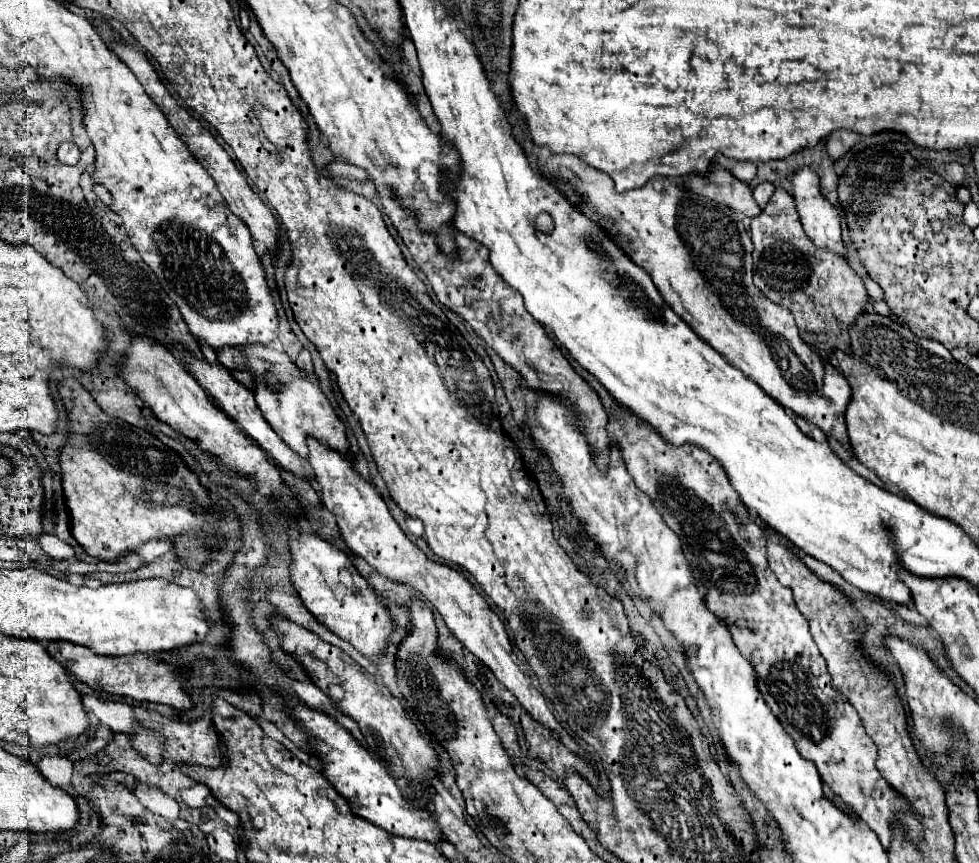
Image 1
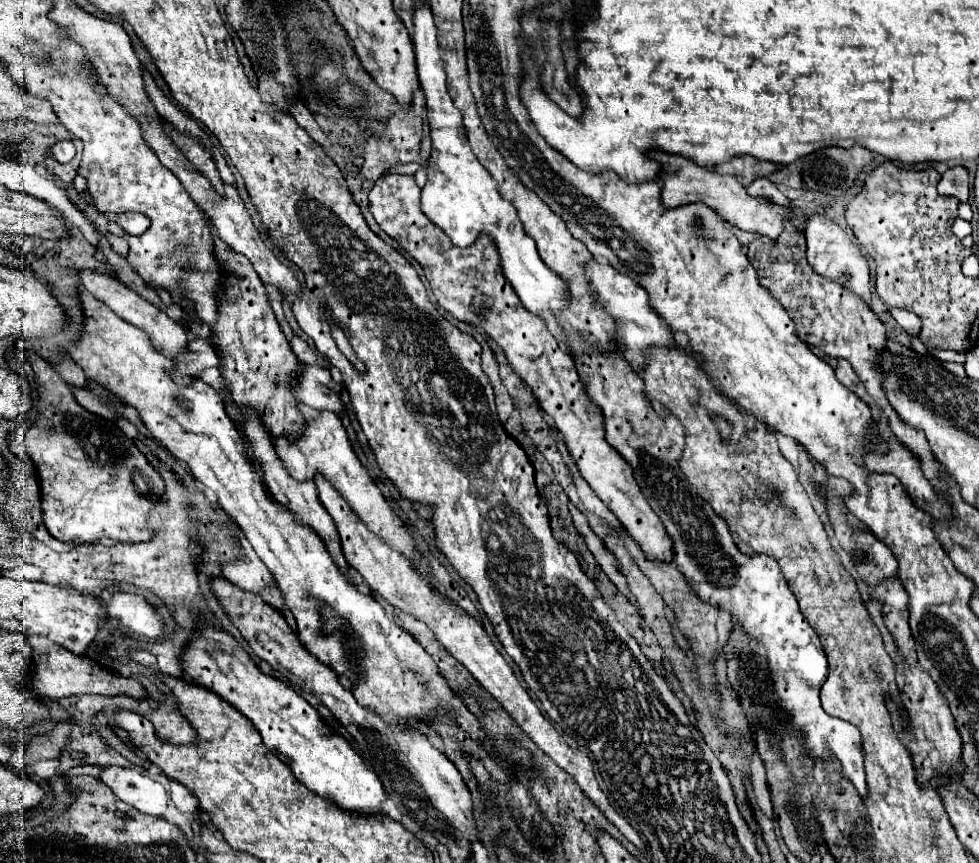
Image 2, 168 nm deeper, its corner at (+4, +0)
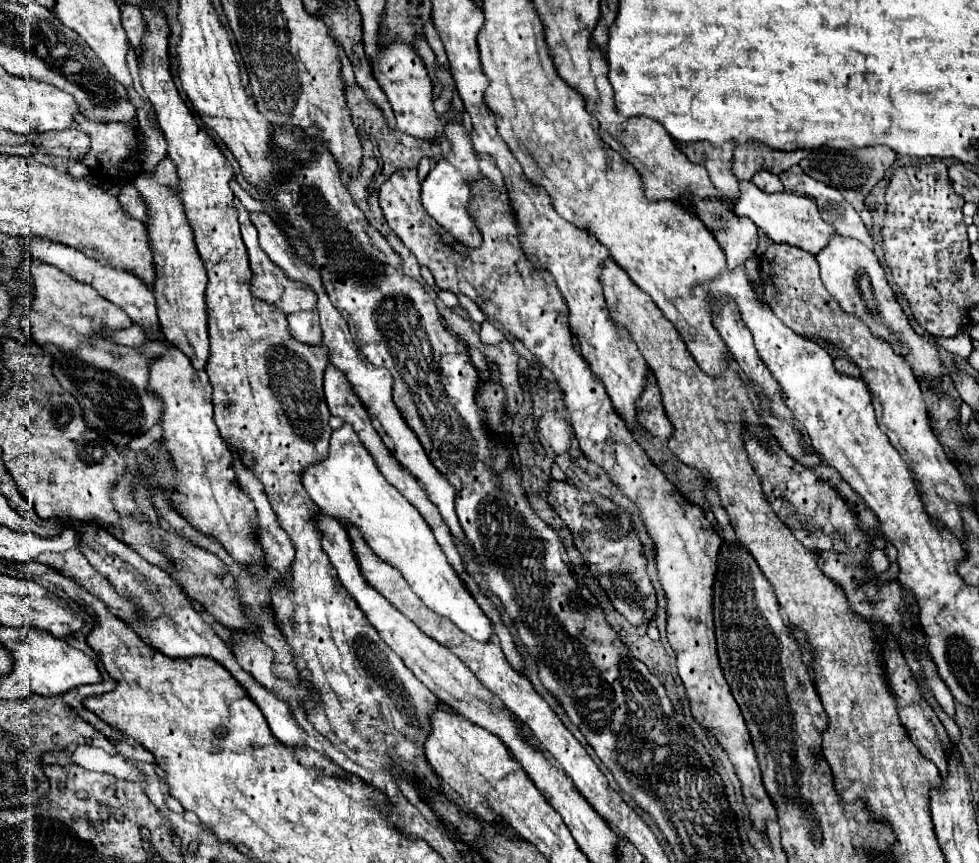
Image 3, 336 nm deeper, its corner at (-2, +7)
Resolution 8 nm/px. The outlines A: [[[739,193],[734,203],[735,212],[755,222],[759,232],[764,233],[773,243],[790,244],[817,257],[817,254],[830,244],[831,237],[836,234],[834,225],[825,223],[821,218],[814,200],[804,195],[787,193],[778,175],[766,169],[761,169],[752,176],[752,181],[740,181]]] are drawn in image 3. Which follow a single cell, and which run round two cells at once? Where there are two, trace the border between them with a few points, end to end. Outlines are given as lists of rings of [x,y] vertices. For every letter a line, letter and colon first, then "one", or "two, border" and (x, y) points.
A: two, border (751, 181), (761, 190), (768, 193), (783, 191)

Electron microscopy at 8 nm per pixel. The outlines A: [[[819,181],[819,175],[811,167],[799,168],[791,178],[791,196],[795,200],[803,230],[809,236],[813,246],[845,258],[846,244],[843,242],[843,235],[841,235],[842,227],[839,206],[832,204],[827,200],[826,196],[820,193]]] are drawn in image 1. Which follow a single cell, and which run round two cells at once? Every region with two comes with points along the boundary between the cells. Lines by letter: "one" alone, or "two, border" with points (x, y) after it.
A: one

